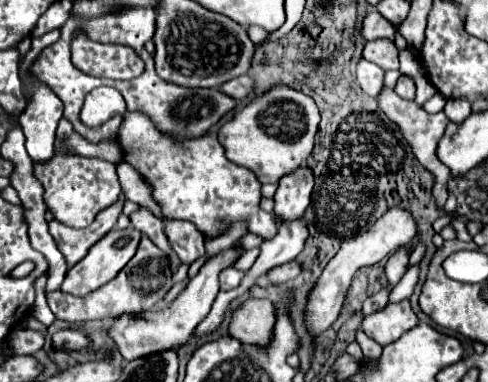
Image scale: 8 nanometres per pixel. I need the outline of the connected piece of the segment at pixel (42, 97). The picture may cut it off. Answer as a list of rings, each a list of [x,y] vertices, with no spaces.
[[[54,29],[38,39],[32,39],[32,47],[30,51],[24,55],[24,61],[20,65],[20,79],[24,81],[24,93],[28,95],[28,105],[26,105],[26,111],[20,115],[20,125],[22,125],[22,131],[26,135],[26,151],[30,155],[32,161],[48,161],[52,155],[54,155],[54,139],[56,139],[56,127],[58,127],[58,121],[62,117],[62,101],[56,97],[54,91],[50,91],[50,87],[42,85],[42,81],[36,81],[34,75],[30,75],[30,65],[34,63],[34,57],[38,57],[38,53],[52,45],[54,41],[58,41],[60,37],[60,31]]]

